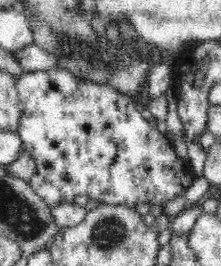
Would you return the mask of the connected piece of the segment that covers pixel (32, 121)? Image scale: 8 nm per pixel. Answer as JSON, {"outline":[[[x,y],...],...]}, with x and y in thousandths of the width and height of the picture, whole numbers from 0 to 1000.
{"outline":[[[253,256],[104,271],[77,286],[77,338],[95,410],[72,500],[158,628],[136,673],[109,684],[213,778],[330,767],[330,752],[367,733],[443,756],[448,771],[602,786],[633,763],[670,763],[738,778],[878,695],[896,662],[855,602],[805,590],[760,508],[661,451],[593,365],[534,353],[498,323],[353,308],[326,278]]]}

